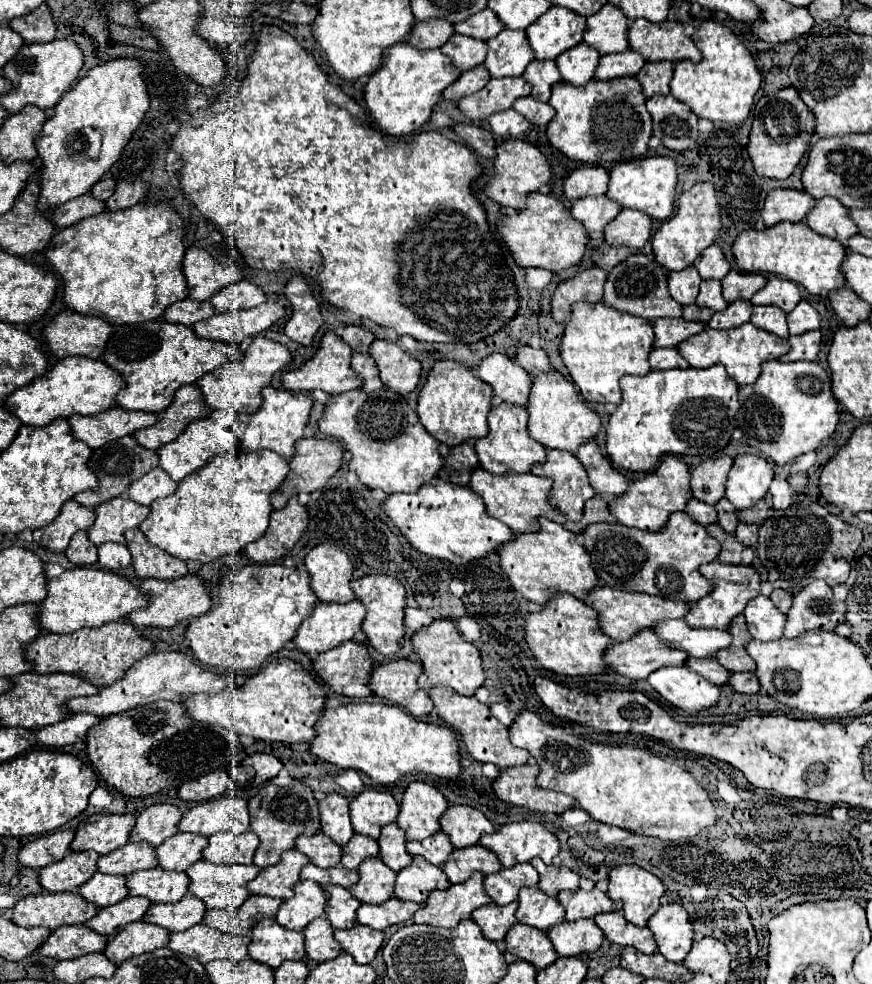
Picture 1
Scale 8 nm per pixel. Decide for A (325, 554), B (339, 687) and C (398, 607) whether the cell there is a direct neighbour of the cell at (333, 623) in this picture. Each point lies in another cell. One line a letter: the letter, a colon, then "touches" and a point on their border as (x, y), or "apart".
A: touches (336, 602)
B: touches (333, 648)
C: touches (365, 611)

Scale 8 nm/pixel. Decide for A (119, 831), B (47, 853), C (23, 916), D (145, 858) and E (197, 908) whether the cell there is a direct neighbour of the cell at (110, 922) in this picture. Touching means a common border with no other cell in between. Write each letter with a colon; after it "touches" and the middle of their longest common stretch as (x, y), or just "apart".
A: apart
B: apart
C: touches (93, 916)
D: apart
E: touches (146, 911)

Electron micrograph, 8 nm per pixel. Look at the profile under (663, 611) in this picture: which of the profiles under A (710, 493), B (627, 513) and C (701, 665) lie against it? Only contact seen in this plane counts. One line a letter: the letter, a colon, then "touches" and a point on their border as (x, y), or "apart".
A: apart
B: apart
C: apart

